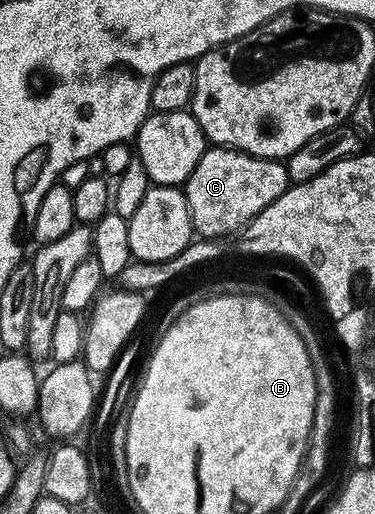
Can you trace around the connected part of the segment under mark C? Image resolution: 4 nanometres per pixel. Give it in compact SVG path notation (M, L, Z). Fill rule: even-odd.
M212 145L202 153L182 190L190 209L193 232L204 239L215 239L247 227L255 215L282 197L289 186L288 169L281 160L259 159L245 151Z

